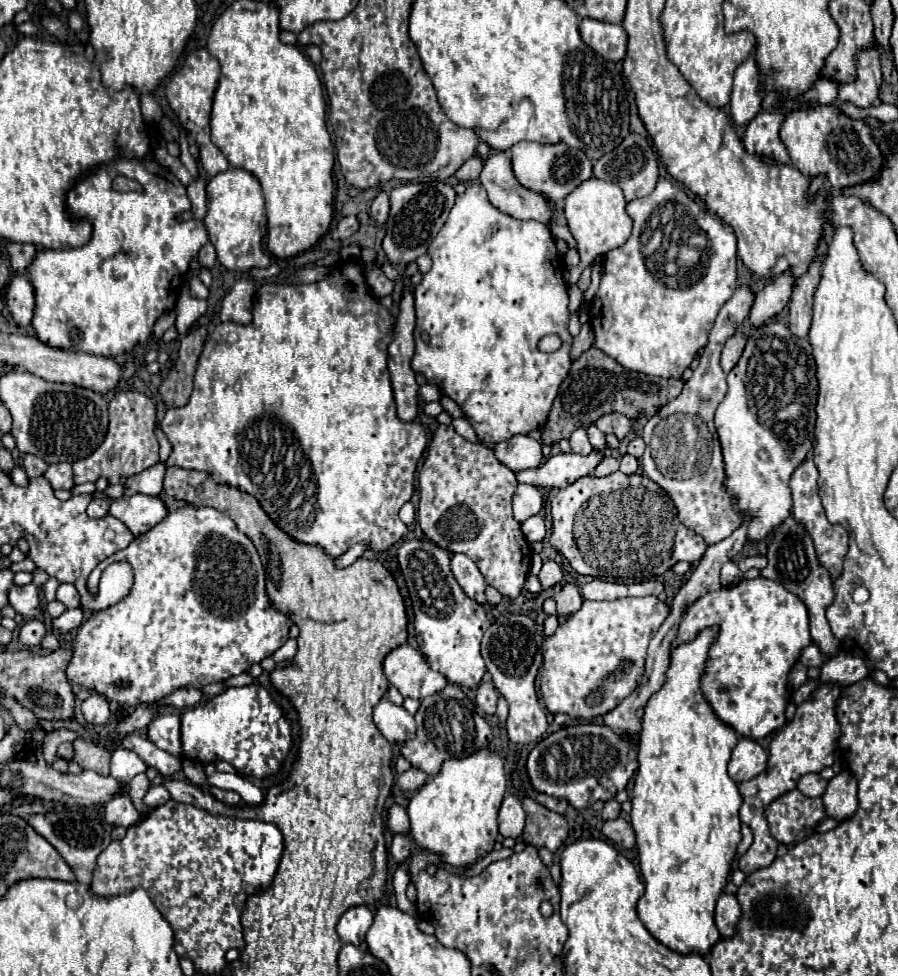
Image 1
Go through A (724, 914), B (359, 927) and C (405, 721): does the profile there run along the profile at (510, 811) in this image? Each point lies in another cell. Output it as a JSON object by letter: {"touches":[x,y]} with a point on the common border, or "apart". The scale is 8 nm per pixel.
{"A":"apart","B":"apart","C":"apart"}

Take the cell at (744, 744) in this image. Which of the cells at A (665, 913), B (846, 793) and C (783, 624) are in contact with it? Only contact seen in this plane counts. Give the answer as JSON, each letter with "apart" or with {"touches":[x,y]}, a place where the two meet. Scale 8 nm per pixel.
{"A":{"touches":[729,760]},"B":"apart","C":{"touches":[749,737]}}

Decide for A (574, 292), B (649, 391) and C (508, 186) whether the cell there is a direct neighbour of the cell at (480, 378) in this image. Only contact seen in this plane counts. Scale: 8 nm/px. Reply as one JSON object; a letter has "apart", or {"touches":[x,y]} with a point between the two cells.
{"A":{"touches":[568,300]},"B":{"touches":[557,394]},"C":{"touches":[504,211]}}

